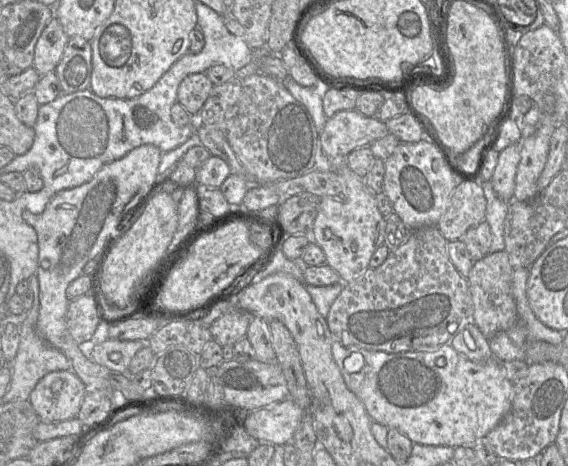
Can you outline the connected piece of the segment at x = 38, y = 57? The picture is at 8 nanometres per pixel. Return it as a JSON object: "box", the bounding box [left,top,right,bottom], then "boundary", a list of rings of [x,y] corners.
{"box":[33,16,69,76],"boundary":[[[54,16],[42,31],[35,46],[33,67],[41,76],[55,71],[68,41],[69,36]]]}

